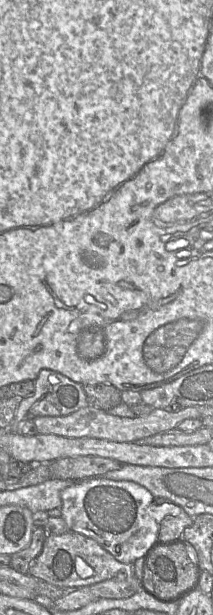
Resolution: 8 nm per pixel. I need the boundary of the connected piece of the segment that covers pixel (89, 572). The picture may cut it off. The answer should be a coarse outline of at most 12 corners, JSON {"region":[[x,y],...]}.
{"region":[[47,535],[28,574],[62,588],[132,578],[94,539]]}

